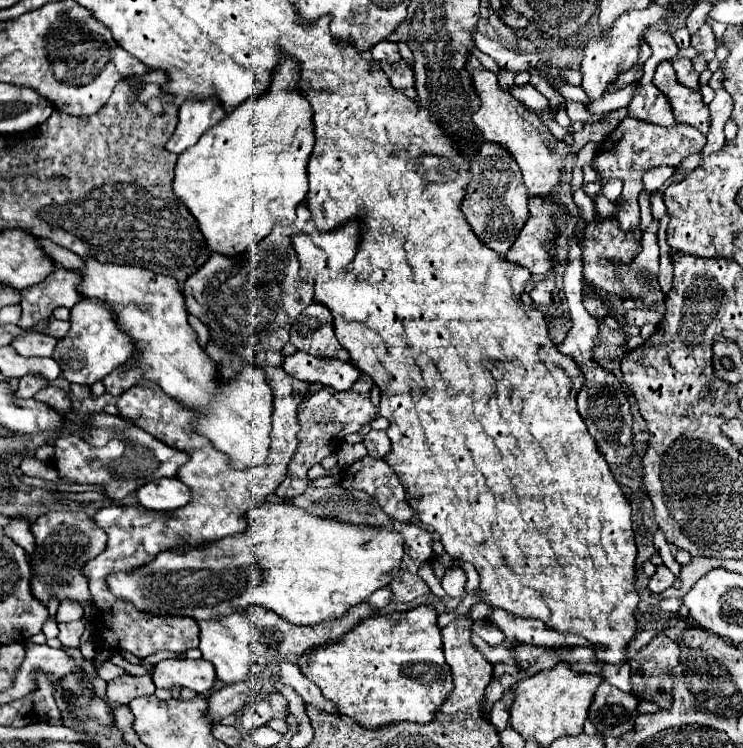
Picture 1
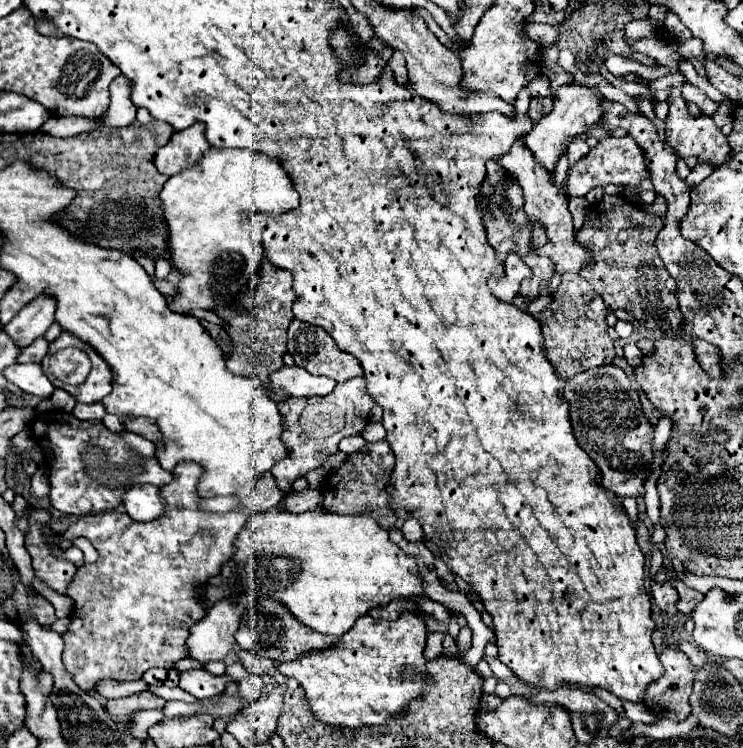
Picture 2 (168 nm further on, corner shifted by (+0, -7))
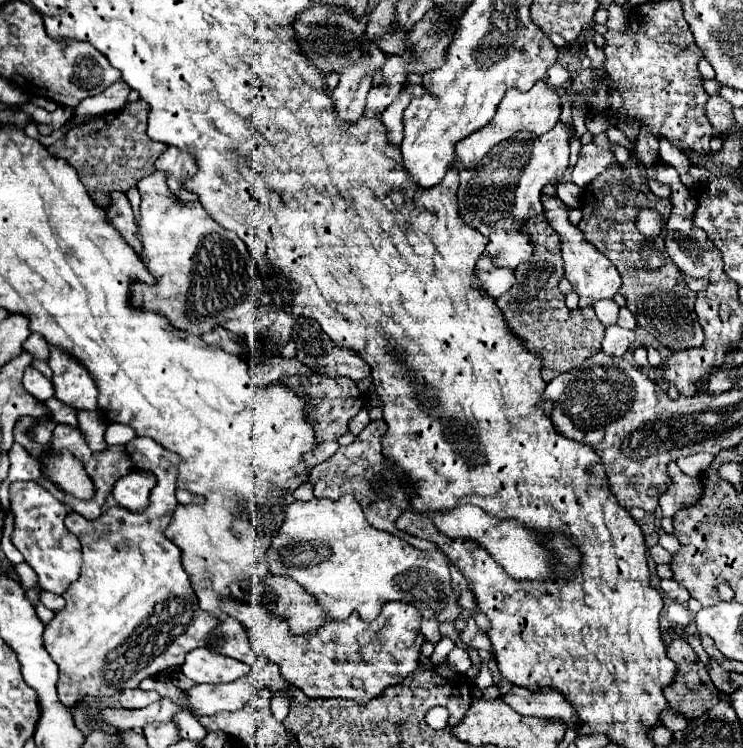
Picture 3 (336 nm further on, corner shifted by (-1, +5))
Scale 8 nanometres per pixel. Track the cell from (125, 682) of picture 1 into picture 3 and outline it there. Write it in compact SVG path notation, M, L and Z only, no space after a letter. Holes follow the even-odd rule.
M123 690L121 694L121 706L123 708L143 708L143 706L149 706L151 702L159 700L161 696L157 692L145 692L145 690Z

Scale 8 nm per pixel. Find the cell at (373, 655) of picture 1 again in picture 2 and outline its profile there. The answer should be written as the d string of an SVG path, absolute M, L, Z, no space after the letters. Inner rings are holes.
M402 612L394 622L362 616L330 648L308 652L294 662L280 662L276 668L300 682L318 720L342 728L380 726L394 716L402 716L406 704L418 700L432 684L424 656L426 632L426 622L410 612Z

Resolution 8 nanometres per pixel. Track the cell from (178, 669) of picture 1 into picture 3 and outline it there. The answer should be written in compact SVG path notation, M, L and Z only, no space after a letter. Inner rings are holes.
M197 648L187 654L187 660L183 662L181 670L197 684L221 684L237 680L251 668L235 658L211 652L207 648Z

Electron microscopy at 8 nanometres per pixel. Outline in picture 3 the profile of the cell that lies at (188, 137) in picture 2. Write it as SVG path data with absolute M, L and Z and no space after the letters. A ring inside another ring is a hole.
M171 146L171 148L167 148L167 152L163 152L159 156L159 160L155 162L155 168L167 174L167 186L177 196L177 200L181 200L181 202L195 202L197 200L197 196L193 192L187 192L183 188L183 178L195 174L195 170L197 170L191 154L181 152Z

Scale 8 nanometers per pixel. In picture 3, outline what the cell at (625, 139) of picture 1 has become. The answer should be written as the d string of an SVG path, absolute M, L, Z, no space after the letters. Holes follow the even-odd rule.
M585 144L581 148L579 160L571 172L571 180L573 184L577 184L579 188L585 188L597 174L605 172L611 164L615 162L615 156L611 150L599 148L597 144Z

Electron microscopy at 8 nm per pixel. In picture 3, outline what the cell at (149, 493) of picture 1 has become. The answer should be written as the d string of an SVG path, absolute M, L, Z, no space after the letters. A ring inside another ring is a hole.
M133 470L117 480L111 494L121 508L141 512L147 508L151 488L155 488L155 476L147 470Z

